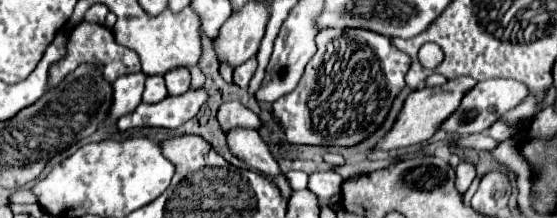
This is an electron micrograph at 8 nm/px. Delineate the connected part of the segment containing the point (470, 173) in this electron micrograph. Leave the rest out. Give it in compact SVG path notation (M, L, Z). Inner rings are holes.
M460 161L460 165L456 167L456 189L460 193L466 193L466 189L470 187L470 183L474 181L476 177L476 169L472 163L468 161Z

